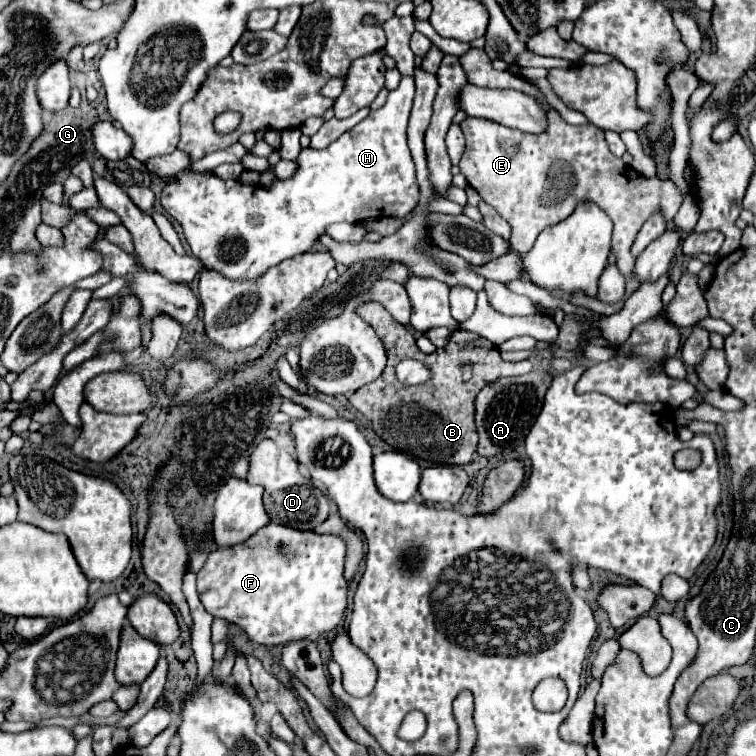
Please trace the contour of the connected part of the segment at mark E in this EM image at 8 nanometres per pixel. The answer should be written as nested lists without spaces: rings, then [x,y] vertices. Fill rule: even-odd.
[[[470,49],[460,57],[468,79],[478,87],[490,89],[520,89],[538,97],[548,111],[548,129],[542,135],[520,133],[516,129],[508,129],[504,125],[496,125],[494,121],[480,117],[467,117],[460,123],[466,140],[466,150],[459,161],[460,173],[466,177],[468,185],[474,187],[484,201],[488,201],[512,227],[512,249],[526,255],[536,237],[550,225],[564,221],[580,201],[594,201],[600,209],[608,213],[614,221],[612,235],[612,251],[618,257],[618,269],[626,277],[626,295],[616,303],[602,303],[597,297],[589,297],[582,291],[567,296],[568,300],[578,306],[586,307],[596,313],[612,315],[622,309],[624,301],[638,289],[640,281],[634,277],[634,261],[630,247],[634,243],[636,233],[642,223],[656,211],[662,209],[668,221],[674,219],[680,209],[684,195],[672,181],[662,181],[658,177],[646,179],[634,169],[630,171],[622,159],[610,153],[608,143],[604,139],[604,131],[594,125],[568,125],[550,105],[542,99],[538,89],[524,79],[512,75],[510,71],[492,69],[490,57],[484,49]],[[546,185],[550,185],[550,195],[546,193]]]

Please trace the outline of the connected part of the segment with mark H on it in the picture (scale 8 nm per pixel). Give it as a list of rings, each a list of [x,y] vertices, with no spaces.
[[[402,77],[400,85],[388,93],[388,99],[386,103],[378,109],[378,111],[370,111],[370,115],[360,121],[356,127],[348,129],[346,133],[342,133],[334,143],[330,143],[326,149],[302,149],[296,163],[298,163],[298,169],[296,173],[290,177],[290,179],[274,179],[270,187],[264,187],[264,185],[244,185],[236,179],[220,179],[220,177],[214,177],[210,171],[206,173],[190,173],[188,169],[184,169],[178,177],[178,183],[168,183],[162,191],[162,197],[160,197],[160,203],[162,207],[166,209],[166,213],[170,217],[174,217],[182,229],[184,229],[184,235],[188,239],[188,245],[192,249],[192,253],[206,263],[206,267],[210,269],[216,269],[220,273],[224,273],[226,277],[232,277],[232,279],[256,279],[260,277],[260,273],[264,273],[264,269],[272,267],[272,265],[278,265],[280,261],[288,259],[288,257],[294,257],[294,255],[300,255],[300,253],[306,253],[312,249],[312,245],[316,245],[320,241],[322,235],[326,235],[326,227],[334,225],[334,223],[340,223],[340,221],[346,221],[346,223],[362,223],[362,221],[368,221],[368,219],[382,219],[382,217],[404,217],[408,215],[414,207],[416,207],[416,197],[420,197],[418,189],[416,189],[416,169],[412,165],[412,157],[410,157],[410,149],[408,149],[408,143],[406,143],[406,127],[408,127],[408,113],[412,109],[412,99],[414,99],[414,79],[412,77]]]

